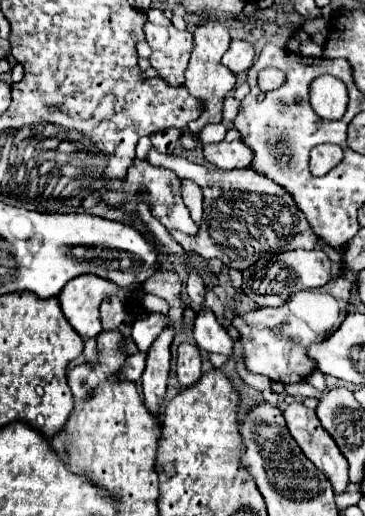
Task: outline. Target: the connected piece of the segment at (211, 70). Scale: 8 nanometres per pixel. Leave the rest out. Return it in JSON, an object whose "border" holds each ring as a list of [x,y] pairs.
{"border":[[[206,21],[206,23],[198,25],[194,31],[194,49],[192,49],[188,69],[186,69],[186,89],[190,91],[190,95],[200,99],[206,109],[202,111],[202,115],[196,121],[188,123],[188,131],[192,131],[192,133],[200,133],[208,123],[222,121],[222,101],[228,95],[228,91],[234,89],[234,83],[236,83],[234,73],[228,71],[228,67],[224,67],[220,63],[222,55],[228,51],[228,43],[230,43],[230,33],[224,23]]]}

